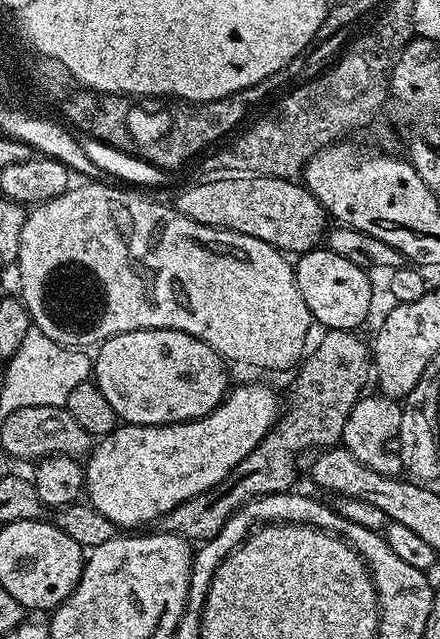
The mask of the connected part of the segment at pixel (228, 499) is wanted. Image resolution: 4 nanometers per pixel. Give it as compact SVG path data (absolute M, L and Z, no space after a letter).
M331 329L322 334L313 354L311 349L300 362L289 393L289 406L286 409L284 406L269 434L214 489L195 495L171 510L163 518L164 532L177 533L190 543L210 541L223 531L223 523L247 502L263 495L290 492L296 486L293 484L297 481L297 460L304 453L328 449L341 441L347 415L351 415L355 403L363 396L362 390L353 389L353 384L371 377L371 349L366 338L364 341L357 337L361 335L351 329Z

